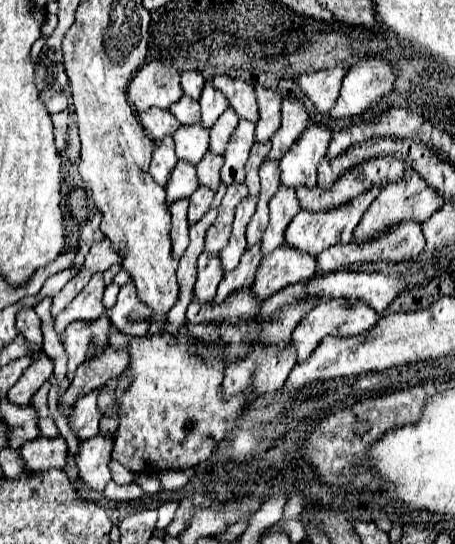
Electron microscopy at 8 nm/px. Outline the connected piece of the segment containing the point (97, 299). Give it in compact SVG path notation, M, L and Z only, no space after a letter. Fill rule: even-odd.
M103 273L93 275L93 279L65 307L65 311L61 311L55 317L55 331L61 335L65 331L65 327L73 321L95 321L95 319L99 319L105 313L105 307L101 303L103 289L105 289Z

